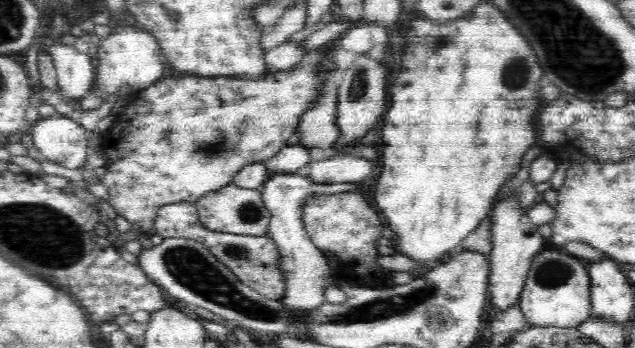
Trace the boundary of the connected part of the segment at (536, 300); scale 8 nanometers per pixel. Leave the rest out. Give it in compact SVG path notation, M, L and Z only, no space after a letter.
M541 249L531 263L530 271L521 297L519 297L520 309L525 317L526 323L535 326L555 327L579 327L583 321L590 319L591 300L590 276L577 258L560 250Z

